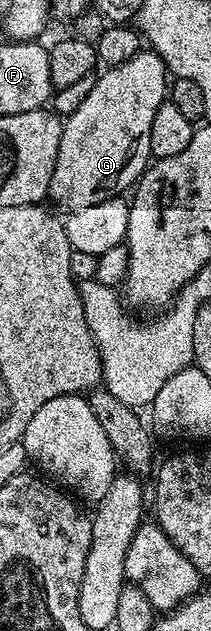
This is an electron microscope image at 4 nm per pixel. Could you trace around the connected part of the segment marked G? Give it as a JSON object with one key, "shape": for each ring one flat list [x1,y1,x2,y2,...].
{"shape":[[144,50,139,52,133,58,129,58,129,62,125,62,121,66,117,66,116,68,107,68,104,71,104,76,101,75,96,79,95,85,93,86,93,90,89,90,89,98,85,98,85,102,81,102,81,106,77,106,77,110,73,110,73,114,66,119,63,120,63,133,61,134,61,146,57,150,57,162,53,166,53,178,49,182,49,190,47,191,47,195,49,197,50,203,52,205,60,204,61,207,67,208,66,210,74,210,76,208,84,208,85,206,93,206,97,202,101,202,102,200,108,200,111,196,118,196,120,194,126,193,126,188,130,189,132,185,138,181,139,177,143,175,145,169,148,167,149,161,152,159,151,155,151,147,149,146,149,126,153,126,153,117,157,114,157,110,164,104,164,102,168,99,169,96,169,73,167,71,166,62,162,60,162,58,158,55,157,52,152,50]]}

